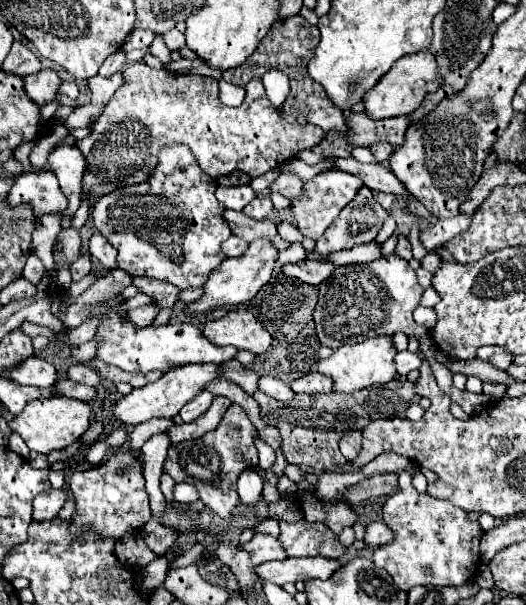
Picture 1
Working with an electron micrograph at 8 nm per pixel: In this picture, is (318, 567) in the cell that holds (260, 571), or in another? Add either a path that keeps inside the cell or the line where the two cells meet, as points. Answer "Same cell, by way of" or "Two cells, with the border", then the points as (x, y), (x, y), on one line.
Same cell, by way of (289, 570)

